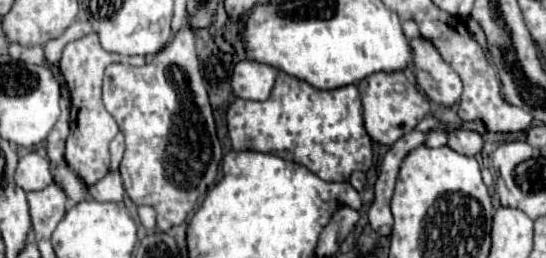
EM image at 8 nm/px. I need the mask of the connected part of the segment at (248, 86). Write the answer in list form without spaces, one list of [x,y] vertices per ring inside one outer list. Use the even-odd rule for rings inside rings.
[[[252,59],[240,61],[234,67],[232,75],[232,91],[236,97],[252,99],[252,101],[266,101],[270,91],[274,89],[278,69],[272,65],[264,65]]]

